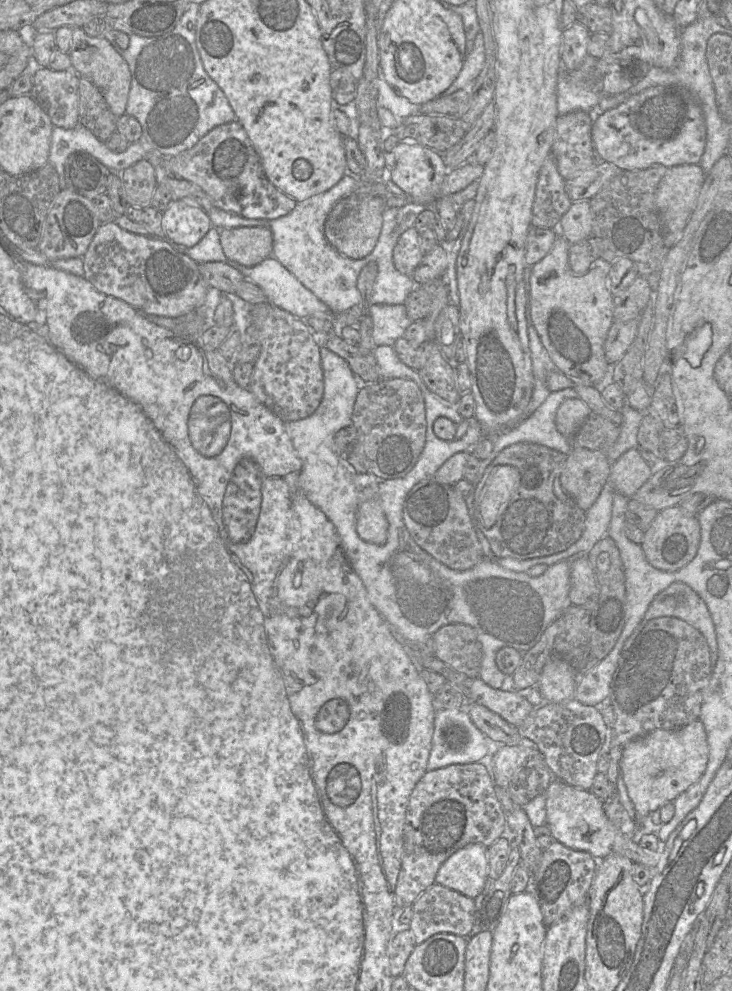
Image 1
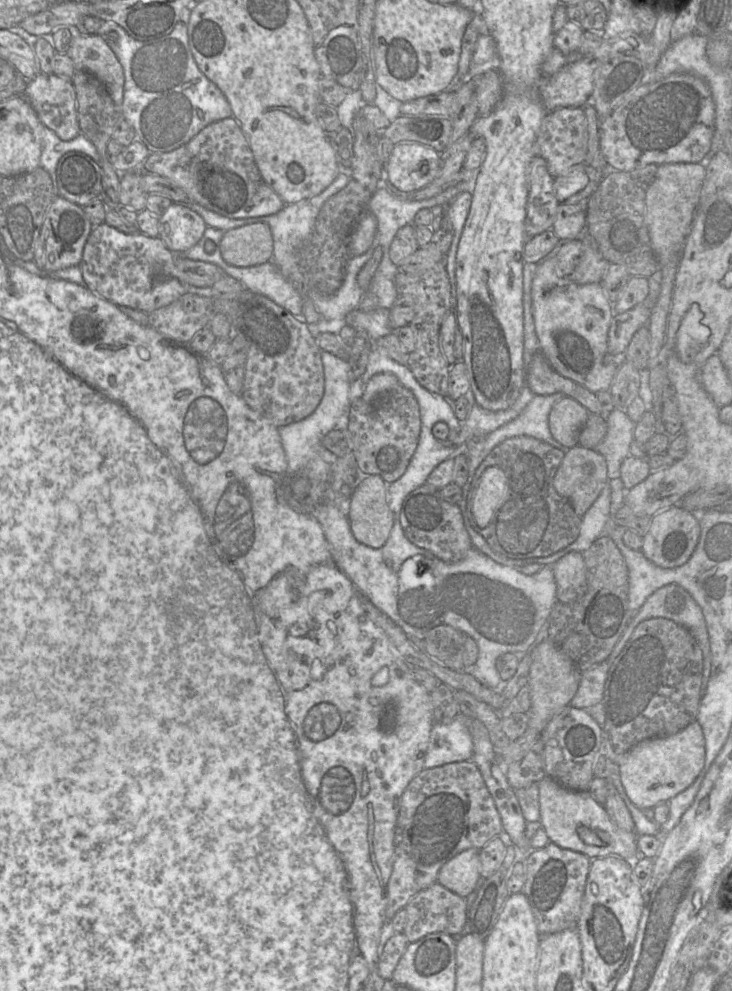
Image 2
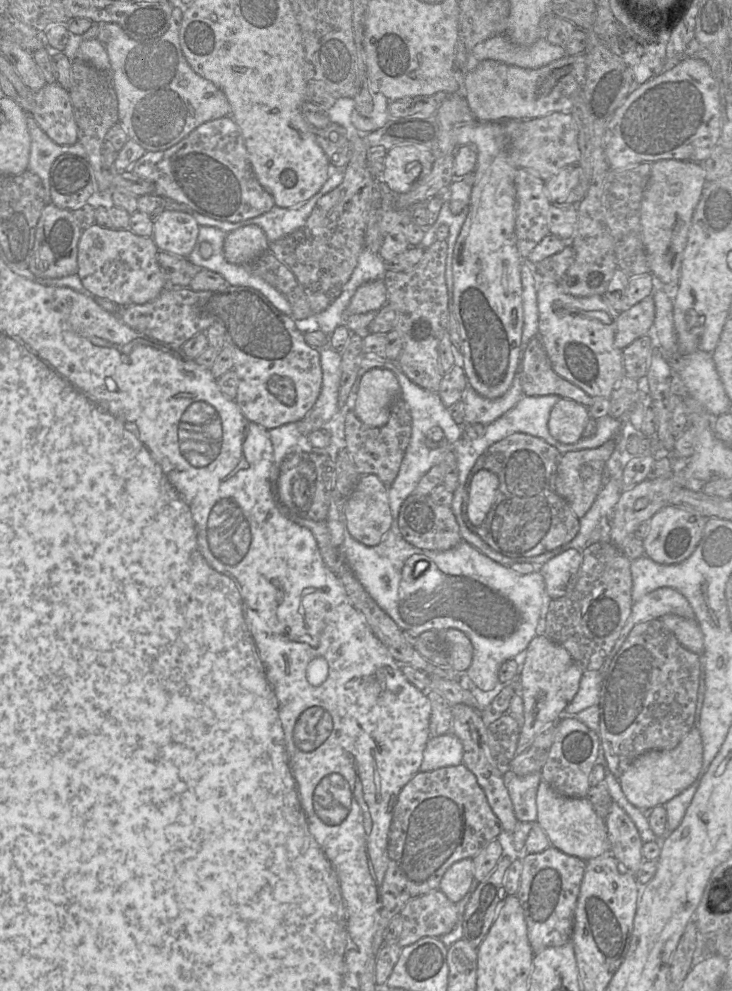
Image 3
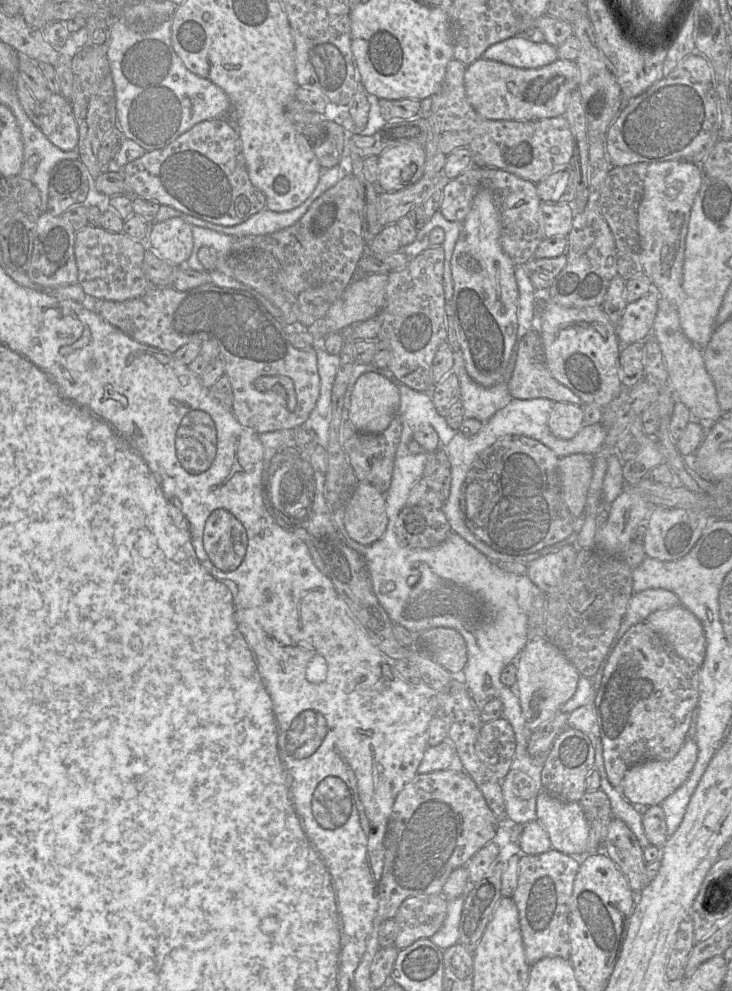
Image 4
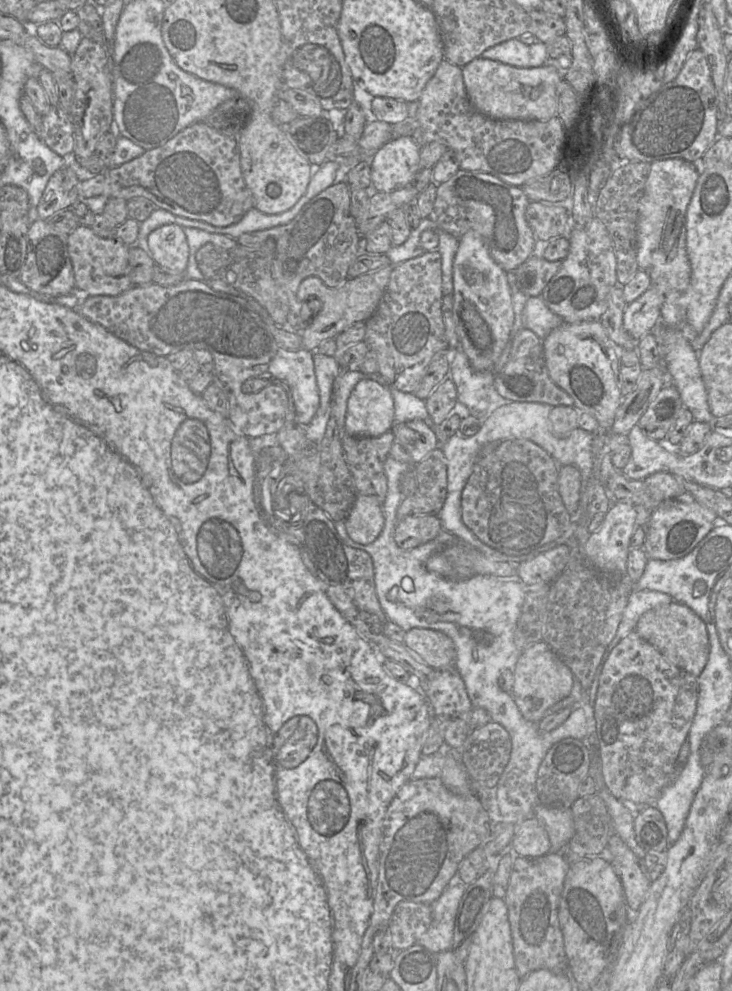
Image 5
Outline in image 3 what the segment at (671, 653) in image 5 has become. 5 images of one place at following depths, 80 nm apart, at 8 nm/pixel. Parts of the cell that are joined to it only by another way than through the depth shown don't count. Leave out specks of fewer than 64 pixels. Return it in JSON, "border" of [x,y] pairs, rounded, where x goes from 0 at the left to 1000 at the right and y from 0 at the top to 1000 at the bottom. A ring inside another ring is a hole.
{"border":[[[922,620],[900,624],[937,655],[958,661],[962,659],[962,642],[951,625],[939,625]]]}

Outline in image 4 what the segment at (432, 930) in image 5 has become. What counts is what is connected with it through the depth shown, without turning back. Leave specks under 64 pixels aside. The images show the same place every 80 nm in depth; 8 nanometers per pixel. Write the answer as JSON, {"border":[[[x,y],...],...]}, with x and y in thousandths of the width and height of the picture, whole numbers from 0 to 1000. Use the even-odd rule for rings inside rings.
{"border":[[[639,889],[631,902],[617,909],[612,909],[611,924],[604,935],[587,946],[602,958],[612,958],[627,951],[627,929],[631,916],[639,902],[648,896],[649,891]]]}

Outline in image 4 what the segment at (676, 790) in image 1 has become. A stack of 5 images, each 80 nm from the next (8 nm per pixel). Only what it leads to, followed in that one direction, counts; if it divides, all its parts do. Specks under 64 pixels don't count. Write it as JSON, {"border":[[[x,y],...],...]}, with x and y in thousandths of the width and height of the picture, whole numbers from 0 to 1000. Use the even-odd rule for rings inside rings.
{"border":[[[948,746],[937,747],[926,760],[914,767],[887,767],[862,774],[844,797],[861,811],[883,813],[902,810],[925,797],[941,784],[954,764],[954,754]]]}

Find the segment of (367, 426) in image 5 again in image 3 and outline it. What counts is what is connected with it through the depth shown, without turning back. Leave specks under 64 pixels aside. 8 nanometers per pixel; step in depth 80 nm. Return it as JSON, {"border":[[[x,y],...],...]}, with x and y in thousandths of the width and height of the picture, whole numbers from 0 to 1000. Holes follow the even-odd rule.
{"border":[[[511,371],[492,382],[482,415],[497,428],[520,431],[531,424],[533,412],[545,401],[541,378],[533,373]]]}

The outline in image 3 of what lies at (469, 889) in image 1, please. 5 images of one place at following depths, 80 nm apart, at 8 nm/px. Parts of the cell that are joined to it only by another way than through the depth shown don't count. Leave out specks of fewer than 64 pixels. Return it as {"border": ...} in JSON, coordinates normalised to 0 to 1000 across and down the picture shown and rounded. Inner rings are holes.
{"border":[[[628,868],[611,877],[605,883],[600,897],[619,911],[634,906],[648,887],[646,868]]]}

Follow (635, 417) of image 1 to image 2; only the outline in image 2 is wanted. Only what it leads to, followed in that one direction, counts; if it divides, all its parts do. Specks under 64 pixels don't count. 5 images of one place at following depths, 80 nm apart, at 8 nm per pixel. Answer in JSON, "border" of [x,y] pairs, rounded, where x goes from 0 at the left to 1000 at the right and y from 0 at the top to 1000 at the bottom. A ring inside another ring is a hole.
{"border":[[[839,413],[828,421],[831,429],[825,443],[813,454],[827,461],[832,484],[847,482],[851,465],[861,459],[861,449],[866,444],[866,427],[854,413]]]}

